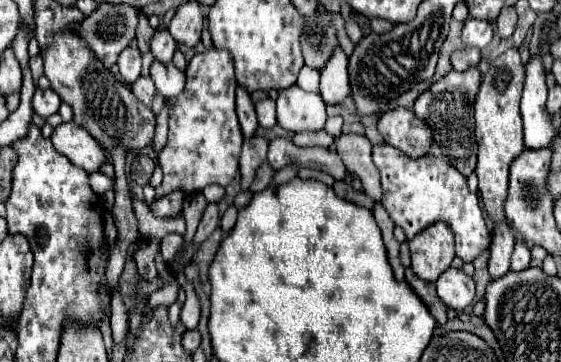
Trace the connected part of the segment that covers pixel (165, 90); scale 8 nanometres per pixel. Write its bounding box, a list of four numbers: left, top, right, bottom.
[151,60,185,98]

